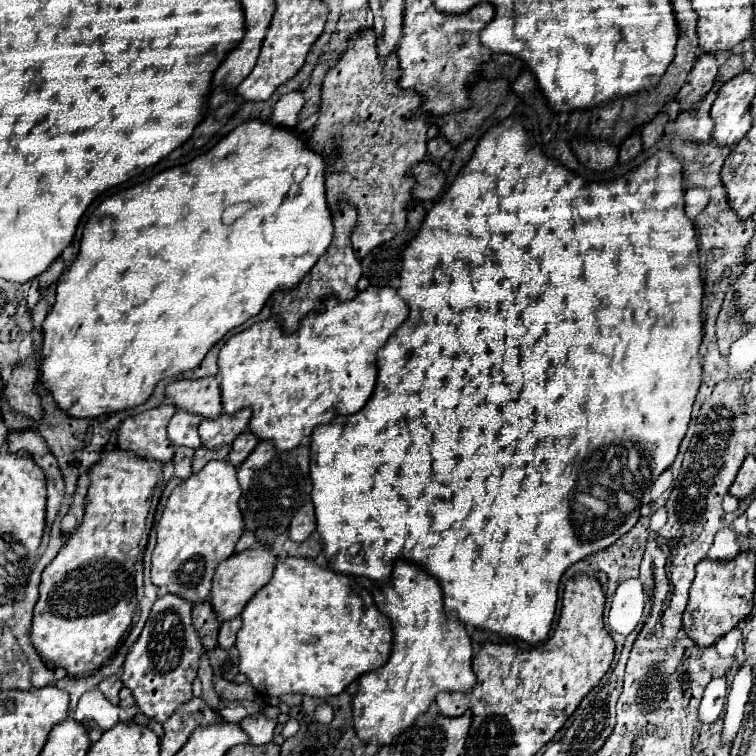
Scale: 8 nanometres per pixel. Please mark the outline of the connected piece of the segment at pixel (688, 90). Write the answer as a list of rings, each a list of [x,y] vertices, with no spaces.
[[[700,54],[692,72],[688,74],[684,86],[680,88],[676,100],[682,110],[688,110],[692,106],[698,106],[710,88],[714,86],[714,80],[718,76],[718,60],[714,54]]]

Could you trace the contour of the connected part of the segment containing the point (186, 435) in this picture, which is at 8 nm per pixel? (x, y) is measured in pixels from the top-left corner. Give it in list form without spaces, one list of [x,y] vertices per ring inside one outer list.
[[[178,410],[168,424],[168,440],[174,444],[174,448],[178,446],[198,448],[200,446],[200,436],[196,430],[198,424],[200,424],[200,418],[196,414]]]

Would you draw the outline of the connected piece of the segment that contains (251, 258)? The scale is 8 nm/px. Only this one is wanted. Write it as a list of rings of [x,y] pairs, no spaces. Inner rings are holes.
[[[246,120],[240,126],[236,126],[230,134],[218,140],[218,144],[196,156],[184,166],[174,166],[158,176],[154,176],[148,182],[136,184],[128,190],[122,190],[110,198],[106,198],[92,214],[92,218],[84,226],[82,242],[80,242],[80,254],[70,266],[66,274],[62,274],[58,288],[56,288],[56,302],[52,306],[52,312],[44,320],[44,346],[42,346],[42,364],[40,364],[40,382],[52,392],[56,404],[72,416],[78,418],[96,418],[102,414],[112,414],[118,410],[126,410],[132,406],[138,406],[148,400],[154,386],[162,378],[170,378],[176,374],[182,374],[186,370],[196,368],[206,352],[222,340],[230,330],[244,324],[248,318],[256,316],[264,302],[276,292],[276,290],[290,290],[294,288],[308,272],[310,268],[320,260],[320,256],[328,250],[334,226],[332,226],[332,214],[328,210],[326,202],[326,184],[324,176],[328,170],[328,158],[318,154],[310,148],[304,134],[296,132],[294,128],[282,128],[272,126],[270,122],[262,120]],[[304,164],[308,168],[306,178],[298,184],[292,178],[292,172]],[[232,204],[250,204],[248,212],[244,212],[240,218],[236,218],[232,224],[222,222],[222,212]]]

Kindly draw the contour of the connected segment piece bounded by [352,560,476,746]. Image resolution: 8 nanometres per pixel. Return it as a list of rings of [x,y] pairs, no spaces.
[[[396,562],[390,584],[378,588],[384,606],[382,612],[388,616],[392,624],[392,650],[384,666],[378,670],[366,672],[358,678],[358,692],[352,698],[352,722],[356,736],[362,742],[370,742],[372,738],[378,740],[380,746],[392,746],[396,738],[408,730],[420,714],[424,714],[430,704],[434,702],[436,694],[442,690],[458,690],[468,692],[476,686],[476,678],[472,672],[472,646],[466,630],[456,622],[456,618],[448,618],[444,614],[440,584],[436,578],[420,570],[412,562]]]

